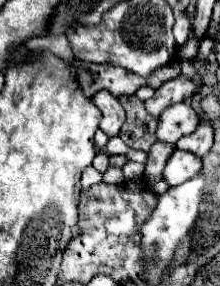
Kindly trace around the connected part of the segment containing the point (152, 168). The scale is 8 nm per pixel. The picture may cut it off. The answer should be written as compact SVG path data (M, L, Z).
M156 141L148 153L148 163L146 163L146 171L144 171L144 179L148 183L154 183L154 181L160 181L162 179L162 171L164 171L164 165L168 161L168 157L172 155L172 151L176 149L170 147L170 143L162 143L162 141Z

